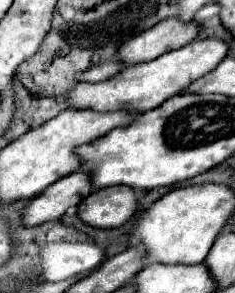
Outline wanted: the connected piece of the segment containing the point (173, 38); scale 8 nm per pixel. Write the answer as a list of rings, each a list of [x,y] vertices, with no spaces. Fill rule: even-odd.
[[[169,17],[155,27],[141,31],[141,35],[133,35],[133,39],[121,43],[121,51],[117,51],[115,59],[123,65],[153,61],[171,49],[191,43],[197,37],[197,31],[199,27],[195,23],[181,23],[175,17]]]

